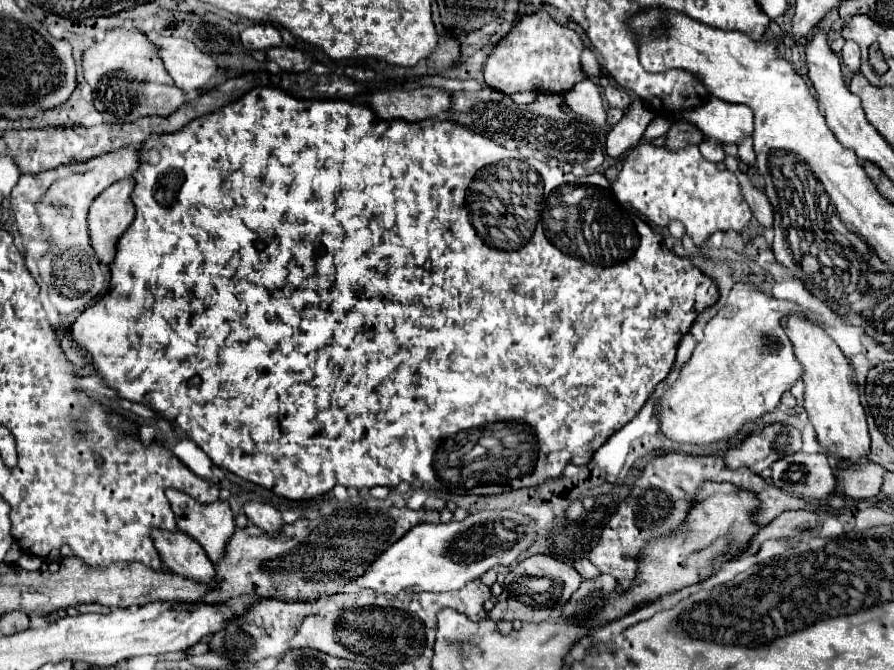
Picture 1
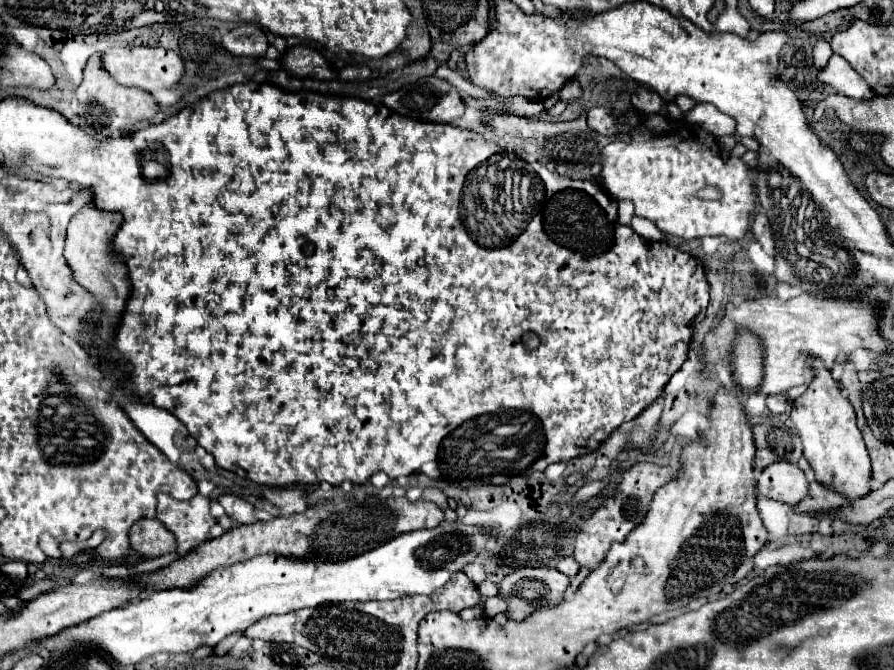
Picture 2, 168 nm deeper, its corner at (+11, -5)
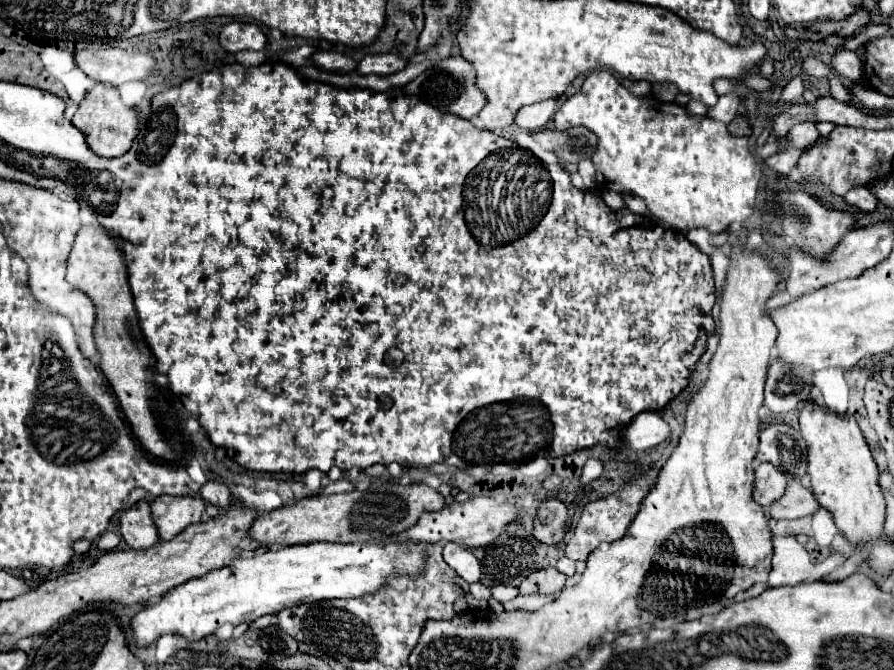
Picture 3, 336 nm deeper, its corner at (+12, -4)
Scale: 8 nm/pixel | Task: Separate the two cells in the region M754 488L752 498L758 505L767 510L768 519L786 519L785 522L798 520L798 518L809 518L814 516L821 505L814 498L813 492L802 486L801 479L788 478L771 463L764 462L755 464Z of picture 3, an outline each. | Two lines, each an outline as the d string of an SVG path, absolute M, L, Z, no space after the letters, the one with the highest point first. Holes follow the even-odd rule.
M768 462L756 463L754 476L752 498L763 509L768 510L784 493L788 477Z
M788 478L782 496L769 506L768 519L786 519L785 522L814 516L821 505L813 492L802 486L801 479Z

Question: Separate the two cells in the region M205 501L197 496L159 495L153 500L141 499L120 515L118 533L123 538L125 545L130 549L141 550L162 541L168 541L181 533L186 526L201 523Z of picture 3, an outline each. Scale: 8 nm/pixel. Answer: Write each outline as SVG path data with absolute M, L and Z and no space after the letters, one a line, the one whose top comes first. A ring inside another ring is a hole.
M159 495L149 505L162 541L168 541L186 529L186 526L201 523L204 519L205 501L199 495Z
M141 499L119 517L120 526L117 531L130 549L148 549L161 541L151 517L149 502L148 499Z

